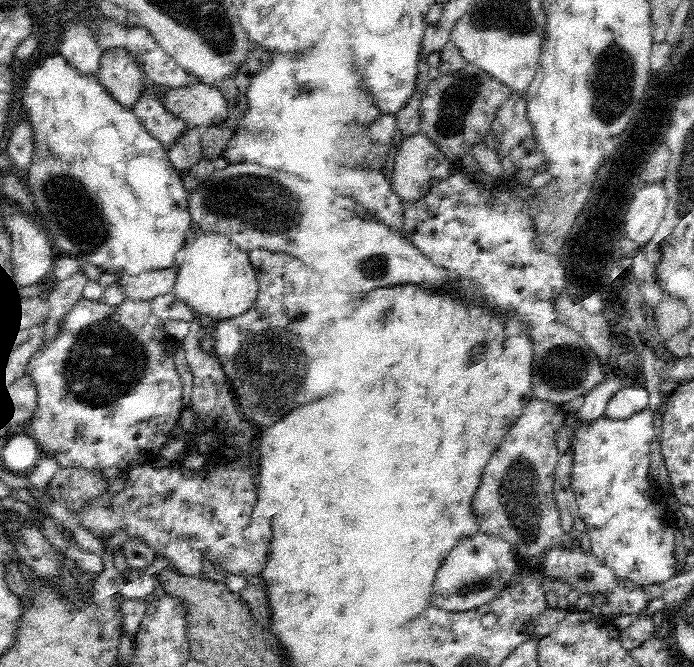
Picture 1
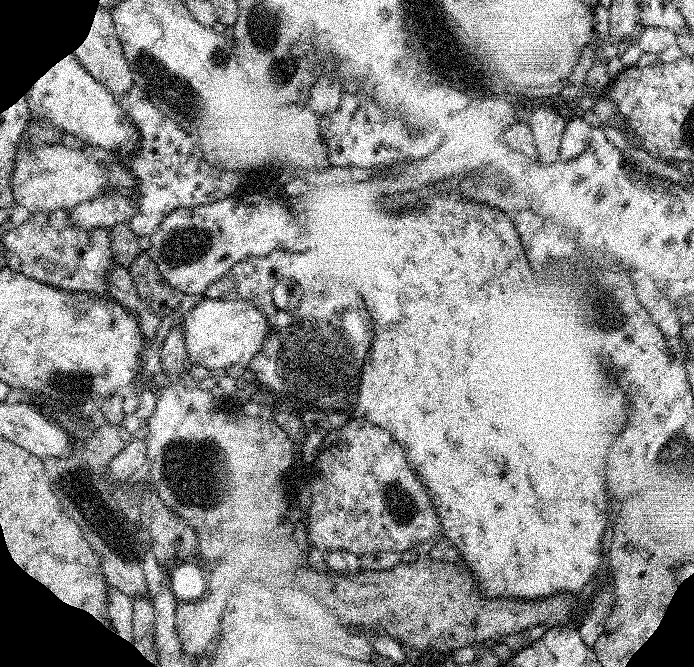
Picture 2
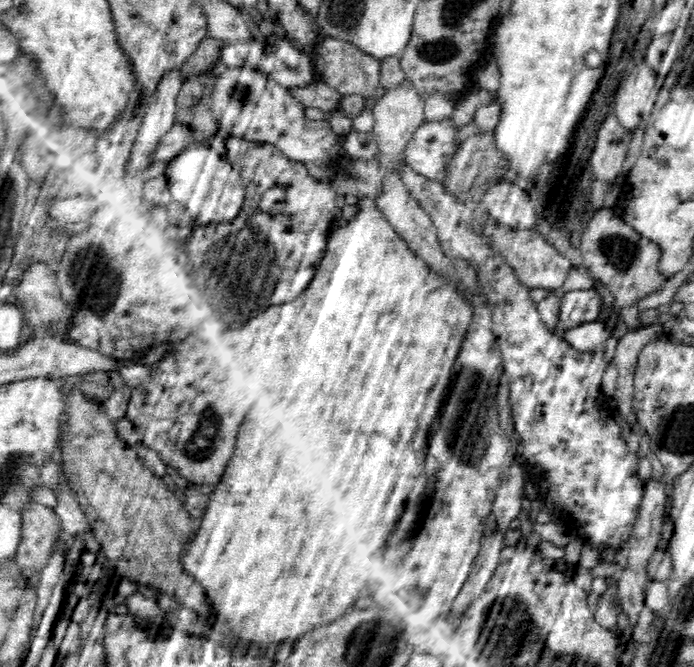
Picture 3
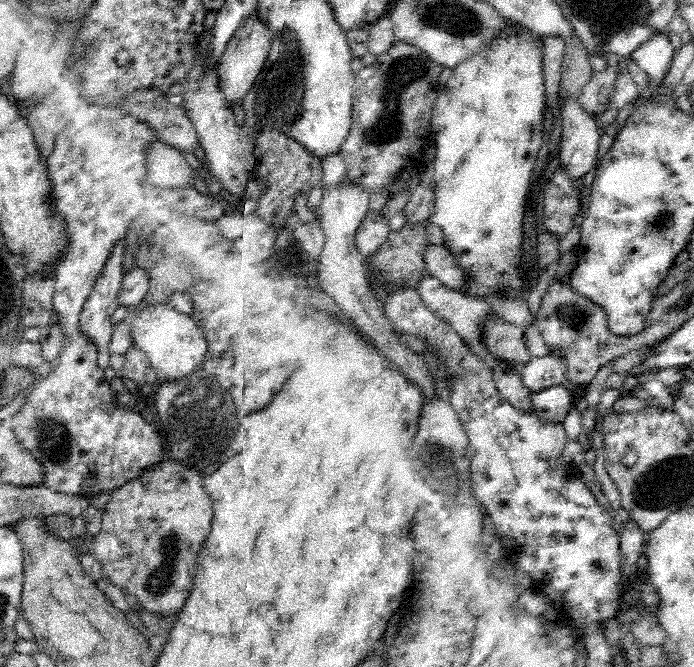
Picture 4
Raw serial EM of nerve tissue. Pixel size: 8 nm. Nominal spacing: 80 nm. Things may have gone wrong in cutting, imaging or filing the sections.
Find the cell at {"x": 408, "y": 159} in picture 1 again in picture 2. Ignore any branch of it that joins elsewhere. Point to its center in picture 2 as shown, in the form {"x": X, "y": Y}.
{"x": 296, "y": 126}

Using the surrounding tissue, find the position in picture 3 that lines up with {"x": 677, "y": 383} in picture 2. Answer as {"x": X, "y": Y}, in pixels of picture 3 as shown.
{"x": 468, "y": 551}

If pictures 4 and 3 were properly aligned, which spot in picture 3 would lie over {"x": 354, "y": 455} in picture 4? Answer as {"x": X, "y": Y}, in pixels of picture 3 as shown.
{"x": 377, "y": 358}

